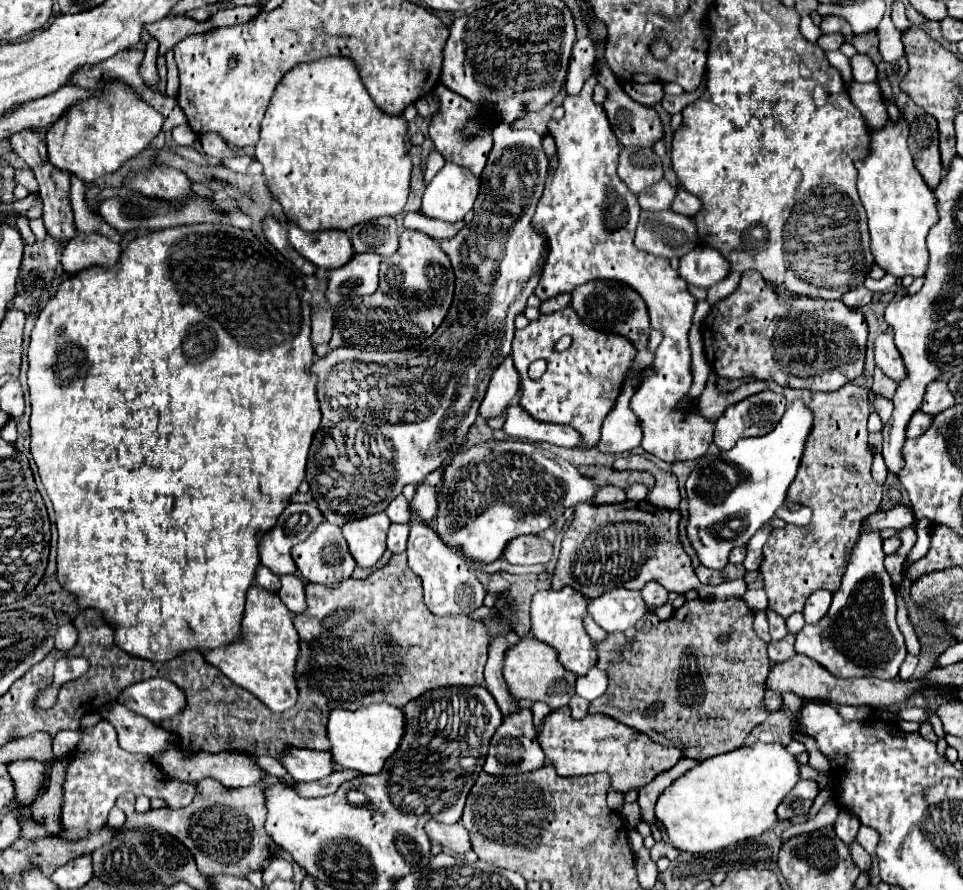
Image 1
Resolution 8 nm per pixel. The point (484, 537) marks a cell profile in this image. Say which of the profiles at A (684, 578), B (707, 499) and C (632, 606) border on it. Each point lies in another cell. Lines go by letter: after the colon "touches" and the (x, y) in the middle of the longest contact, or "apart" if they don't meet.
A: touches (582, 502)
B: apart
C: apart

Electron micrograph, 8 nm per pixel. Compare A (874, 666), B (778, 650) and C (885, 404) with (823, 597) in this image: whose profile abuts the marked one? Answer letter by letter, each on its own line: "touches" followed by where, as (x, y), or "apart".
A: touches (825, 613)
B: apart
C: apart

